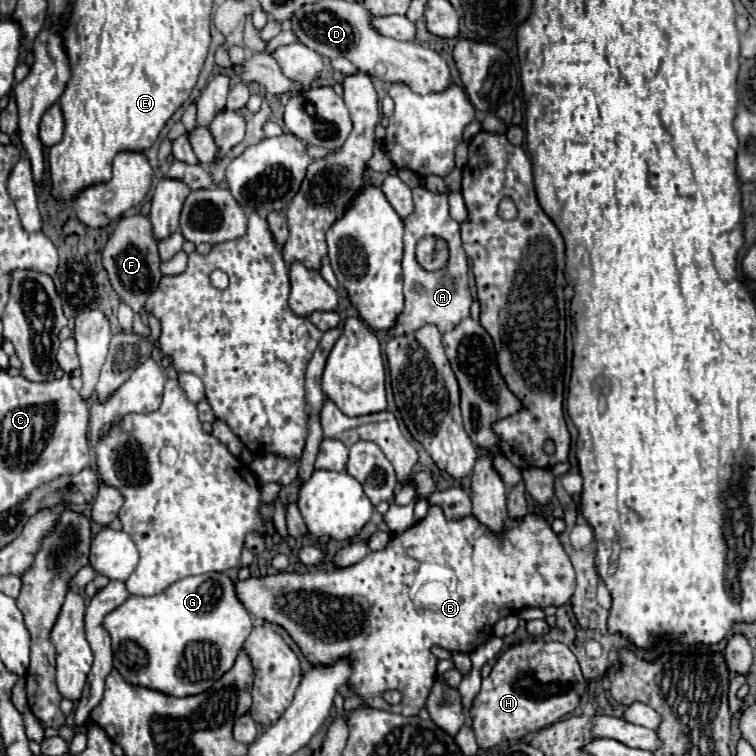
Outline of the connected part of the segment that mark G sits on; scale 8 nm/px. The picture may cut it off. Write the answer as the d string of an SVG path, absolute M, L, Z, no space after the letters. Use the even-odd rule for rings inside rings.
M208 572L204 576L188 576L178 580L160 592L160 596L130 596L122 606L104 618L104 630L112 638L114 668L124 680L134 686L184 698L210 690L212 684L234 666L242 644L252 632L252 618L236 596L234 580L220 572Z

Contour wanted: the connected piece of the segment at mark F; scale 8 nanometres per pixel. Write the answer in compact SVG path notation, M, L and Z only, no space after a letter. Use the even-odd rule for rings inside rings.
M142 214L122 218L114 232L110 234L104 250L102 250L102 262L108 272L108 278L120 296L122 302L126 302L134 312L140 312L148 300L148 296L154 292L158 286L162 274L160 274L160 258L158 258L158 248L156 240L152 236L152 226L150 220Z

